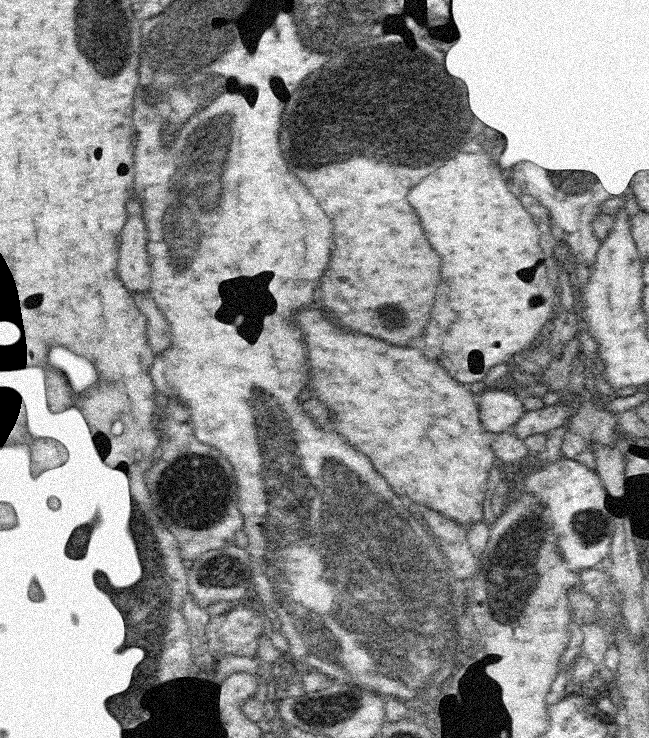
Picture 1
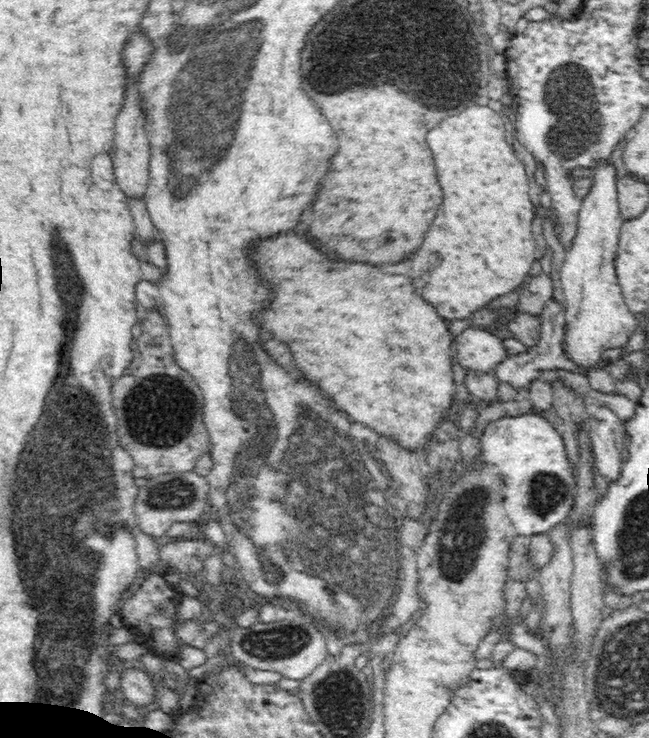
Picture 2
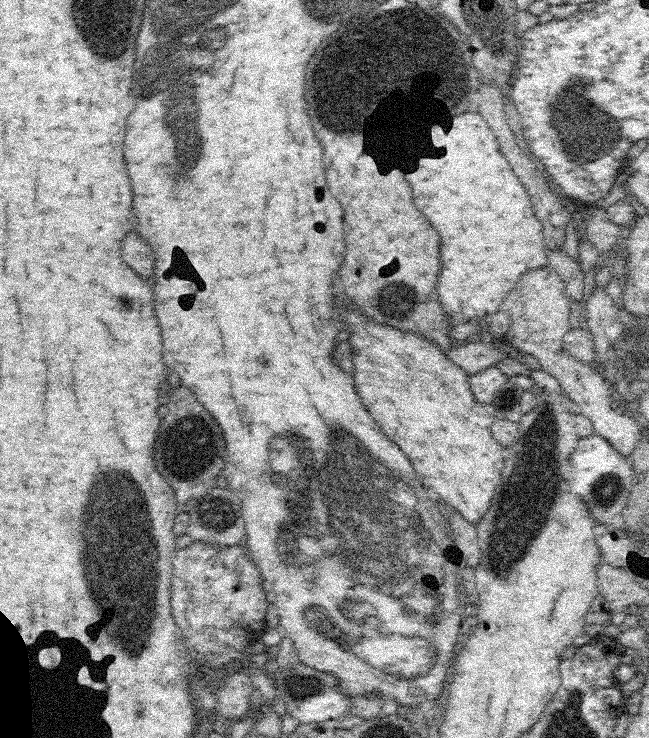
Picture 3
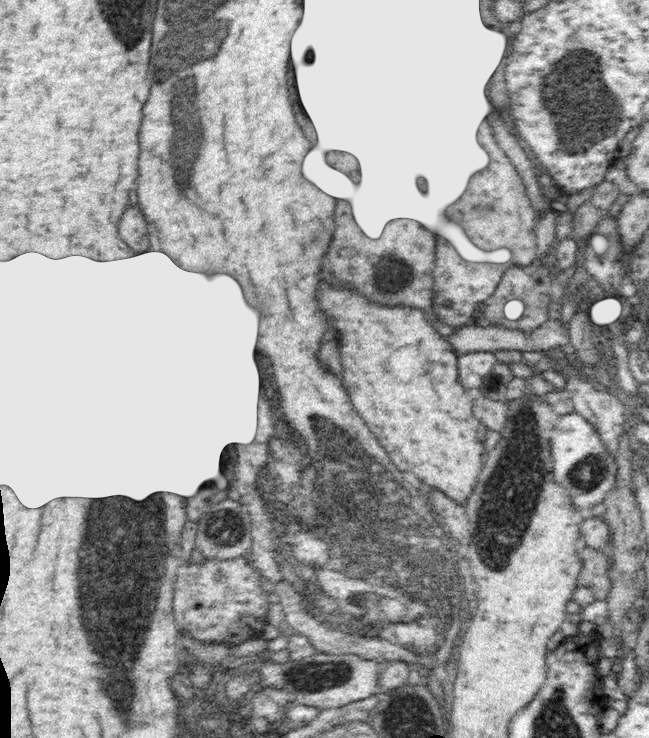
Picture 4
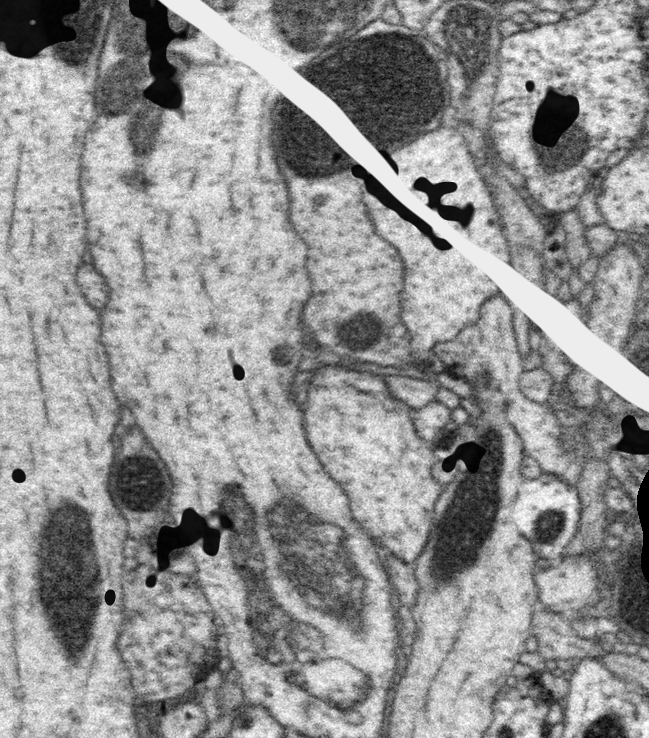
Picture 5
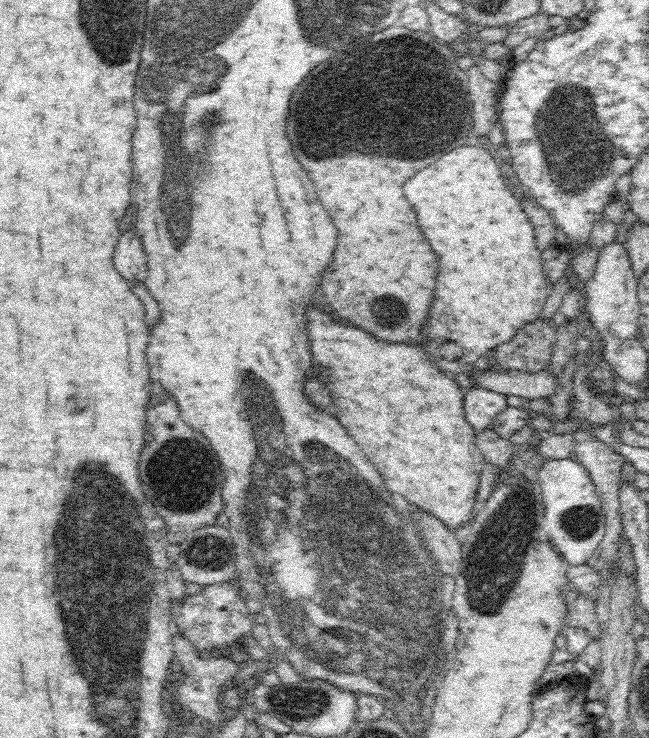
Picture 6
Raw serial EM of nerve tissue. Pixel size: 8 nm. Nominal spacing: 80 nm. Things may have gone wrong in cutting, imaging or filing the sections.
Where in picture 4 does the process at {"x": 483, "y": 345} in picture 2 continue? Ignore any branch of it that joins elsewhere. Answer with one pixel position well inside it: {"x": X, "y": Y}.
{"x": 472, "y": 369}

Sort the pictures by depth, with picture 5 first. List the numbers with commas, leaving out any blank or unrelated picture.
5, 3, 4, 6, 1, 2

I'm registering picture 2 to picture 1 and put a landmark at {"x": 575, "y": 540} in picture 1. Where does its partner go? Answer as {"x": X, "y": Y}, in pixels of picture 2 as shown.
{"x": 535, "y": 498}

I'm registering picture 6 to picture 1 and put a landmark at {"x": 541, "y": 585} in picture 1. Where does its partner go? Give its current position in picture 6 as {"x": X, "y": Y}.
{"x": 524, "y": 584}

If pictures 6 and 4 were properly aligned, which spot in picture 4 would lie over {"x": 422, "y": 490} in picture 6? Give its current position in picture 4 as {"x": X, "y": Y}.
{"x": 426, "y": 460}

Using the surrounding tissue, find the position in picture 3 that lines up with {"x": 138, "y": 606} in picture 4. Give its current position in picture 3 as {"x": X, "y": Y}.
{"x": 143, "y": 605}

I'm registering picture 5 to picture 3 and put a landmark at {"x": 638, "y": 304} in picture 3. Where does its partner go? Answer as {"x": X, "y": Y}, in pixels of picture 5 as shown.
{"x": 609, "y": 328}

